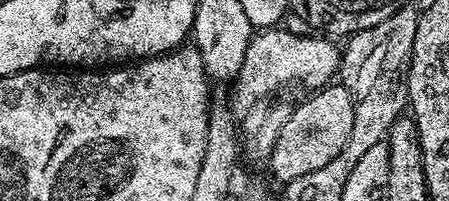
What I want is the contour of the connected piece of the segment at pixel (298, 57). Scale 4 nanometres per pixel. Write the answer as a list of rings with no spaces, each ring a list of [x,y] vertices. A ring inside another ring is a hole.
[[[269,27],[253,36],[240,73],[234,79],[237,110],[240,108],[248,111],[259,106],[261,104],[259,101],[267,93],[276,93],[291,81],[305,81],[306,84],[312,85],[313,90],[317,90],[323,89],[339,74],[342,53],[335,40],[324,35],[303,37],[300,33],[291,33],[284,28]]]

